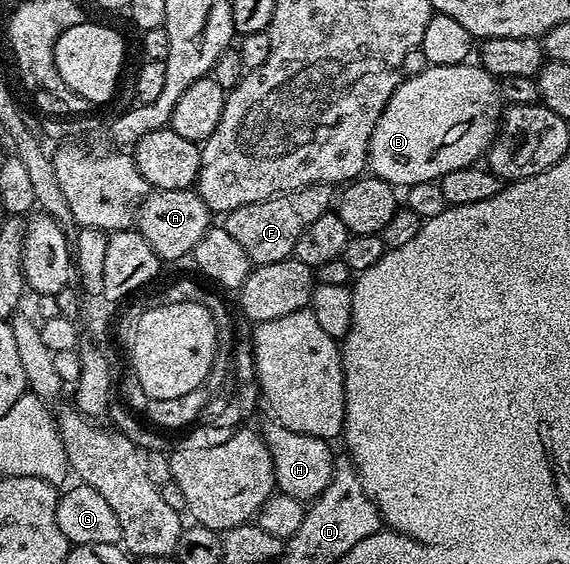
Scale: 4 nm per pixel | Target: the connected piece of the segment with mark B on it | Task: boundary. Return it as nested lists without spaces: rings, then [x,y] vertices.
[[[480,64],[469,65],[428,65],[423,72],[402,77],[375,124],[375,132],[371,132],[367,166],[373,176],[396,188],[408,188],[415,184],[438,181],[445,174],[480,163],[486,157],[489,145],[497,135],[503,101],[497,91],[498,79]]]

